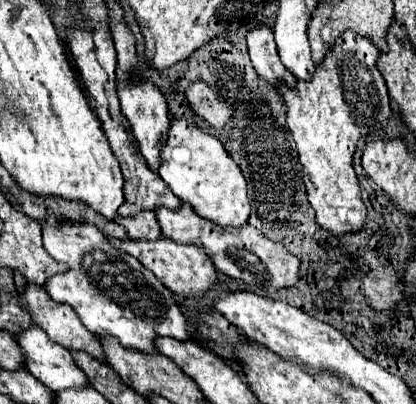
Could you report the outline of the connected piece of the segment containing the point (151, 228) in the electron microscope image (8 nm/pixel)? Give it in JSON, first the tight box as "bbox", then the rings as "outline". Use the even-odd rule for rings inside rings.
{"bbox":[114,210,160,240],"outline":[[[150,210],[138,212],[138,214],[128,216],[128,218],[116,214],[114,222],[118,222],[128,232],[130,238],[150,238],[150,240],[154,240],[154,238],[160,236],[160,226],[158,226],[158,222],[156,222],[156,218]]]}

